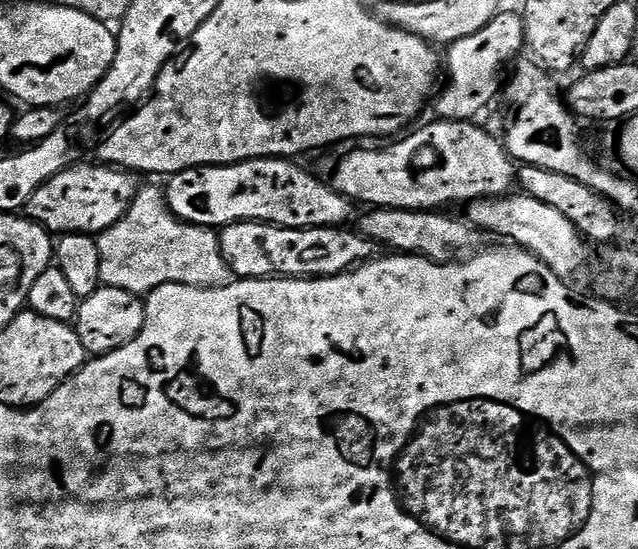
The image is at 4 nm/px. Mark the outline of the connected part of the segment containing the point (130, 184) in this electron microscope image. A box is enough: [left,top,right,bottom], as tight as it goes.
[26,162,138,234]

